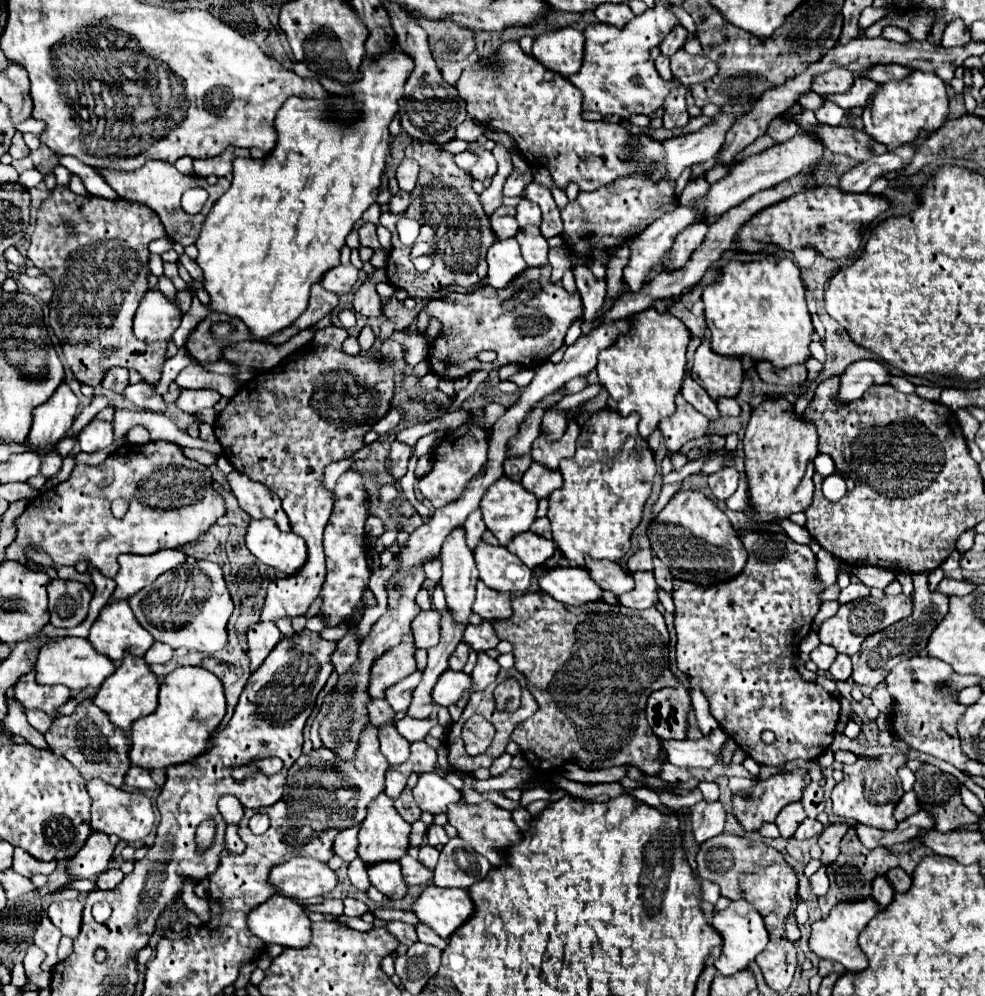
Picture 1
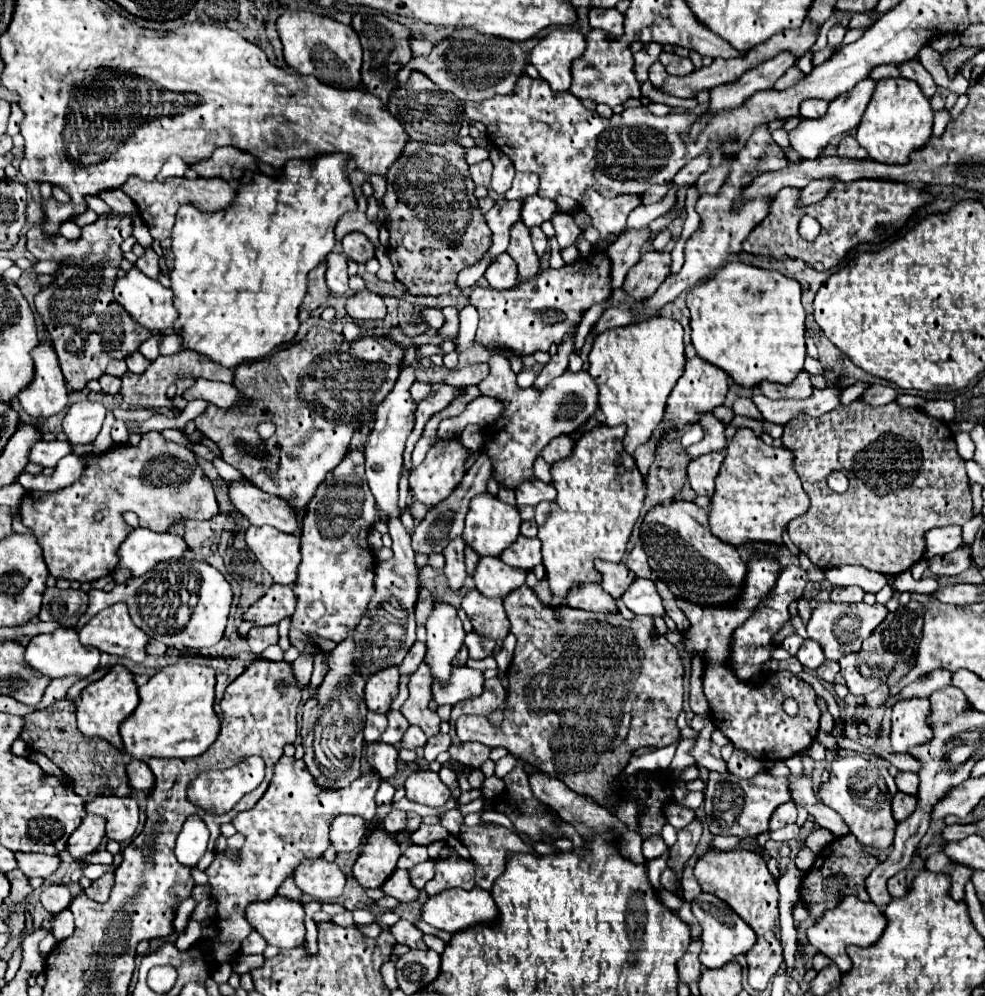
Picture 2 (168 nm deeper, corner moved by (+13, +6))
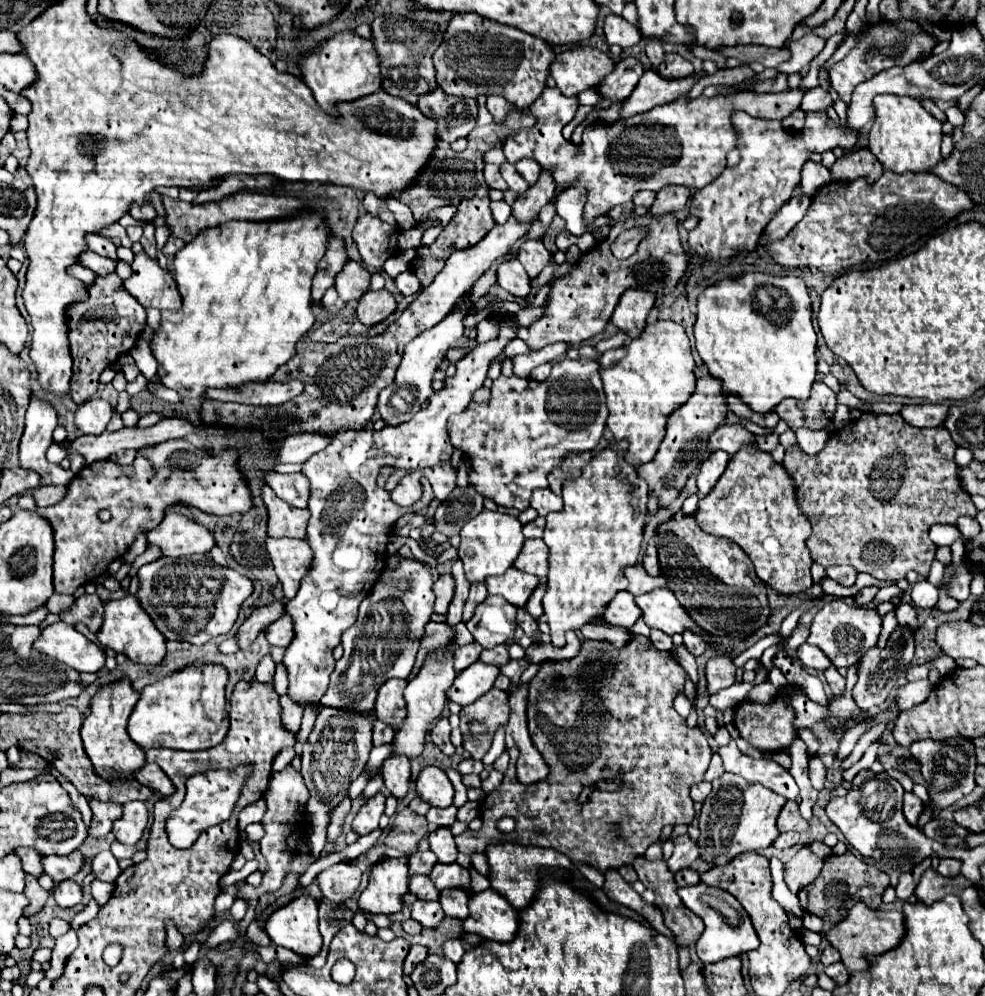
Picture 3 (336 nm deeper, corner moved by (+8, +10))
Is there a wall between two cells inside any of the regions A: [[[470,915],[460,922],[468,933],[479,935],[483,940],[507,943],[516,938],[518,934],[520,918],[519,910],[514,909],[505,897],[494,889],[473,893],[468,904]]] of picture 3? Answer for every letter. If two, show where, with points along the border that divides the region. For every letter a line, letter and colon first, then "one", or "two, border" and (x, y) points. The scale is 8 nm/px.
A: one

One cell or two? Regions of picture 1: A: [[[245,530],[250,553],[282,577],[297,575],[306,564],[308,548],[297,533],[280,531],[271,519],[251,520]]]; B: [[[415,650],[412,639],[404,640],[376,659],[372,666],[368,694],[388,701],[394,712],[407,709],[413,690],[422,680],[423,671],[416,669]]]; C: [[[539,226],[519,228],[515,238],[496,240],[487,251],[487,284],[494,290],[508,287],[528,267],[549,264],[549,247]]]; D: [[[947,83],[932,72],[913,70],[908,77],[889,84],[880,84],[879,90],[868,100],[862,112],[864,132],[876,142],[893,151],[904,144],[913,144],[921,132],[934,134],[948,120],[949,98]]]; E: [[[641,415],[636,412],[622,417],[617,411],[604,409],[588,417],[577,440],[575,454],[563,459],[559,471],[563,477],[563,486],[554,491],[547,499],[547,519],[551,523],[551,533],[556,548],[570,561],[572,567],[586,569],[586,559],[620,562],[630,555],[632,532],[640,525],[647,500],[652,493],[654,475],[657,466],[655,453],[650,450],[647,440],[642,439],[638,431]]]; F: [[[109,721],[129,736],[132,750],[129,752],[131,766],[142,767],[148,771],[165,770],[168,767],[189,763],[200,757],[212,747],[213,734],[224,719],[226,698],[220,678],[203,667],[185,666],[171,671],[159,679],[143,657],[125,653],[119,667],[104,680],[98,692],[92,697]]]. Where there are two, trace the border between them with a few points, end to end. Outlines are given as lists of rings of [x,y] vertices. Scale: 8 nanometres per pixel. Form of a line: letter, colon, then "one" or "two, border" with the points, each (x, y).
A: one
B: two, border (416, 670), (393, 684), (385, 692), (385, 699)
C: two, border (515, 237), (520, 249), (520, 255), (528, 266)
D: one
E: one
F: two, border (160, 679), (158, 682), (157, 706), (151, 713), (138, 718), (131, 725), (129, 735)

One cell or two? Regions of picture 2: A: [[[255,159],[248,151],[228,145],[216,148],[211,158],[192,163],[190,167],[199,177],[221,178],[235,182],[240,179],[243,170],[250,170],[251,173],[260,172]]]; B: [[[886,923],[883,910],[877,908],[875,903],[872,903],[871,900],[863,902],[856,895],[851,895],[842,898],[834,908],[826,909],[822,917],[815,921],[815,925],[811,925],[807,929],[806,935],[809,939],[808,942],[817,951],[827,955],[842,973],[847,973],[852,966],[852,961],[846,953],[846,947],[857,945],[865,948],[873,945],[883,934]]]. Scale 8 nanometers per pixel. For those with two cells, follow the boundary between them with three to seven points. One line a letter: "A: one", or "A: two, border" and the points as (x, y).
A: one
B: one

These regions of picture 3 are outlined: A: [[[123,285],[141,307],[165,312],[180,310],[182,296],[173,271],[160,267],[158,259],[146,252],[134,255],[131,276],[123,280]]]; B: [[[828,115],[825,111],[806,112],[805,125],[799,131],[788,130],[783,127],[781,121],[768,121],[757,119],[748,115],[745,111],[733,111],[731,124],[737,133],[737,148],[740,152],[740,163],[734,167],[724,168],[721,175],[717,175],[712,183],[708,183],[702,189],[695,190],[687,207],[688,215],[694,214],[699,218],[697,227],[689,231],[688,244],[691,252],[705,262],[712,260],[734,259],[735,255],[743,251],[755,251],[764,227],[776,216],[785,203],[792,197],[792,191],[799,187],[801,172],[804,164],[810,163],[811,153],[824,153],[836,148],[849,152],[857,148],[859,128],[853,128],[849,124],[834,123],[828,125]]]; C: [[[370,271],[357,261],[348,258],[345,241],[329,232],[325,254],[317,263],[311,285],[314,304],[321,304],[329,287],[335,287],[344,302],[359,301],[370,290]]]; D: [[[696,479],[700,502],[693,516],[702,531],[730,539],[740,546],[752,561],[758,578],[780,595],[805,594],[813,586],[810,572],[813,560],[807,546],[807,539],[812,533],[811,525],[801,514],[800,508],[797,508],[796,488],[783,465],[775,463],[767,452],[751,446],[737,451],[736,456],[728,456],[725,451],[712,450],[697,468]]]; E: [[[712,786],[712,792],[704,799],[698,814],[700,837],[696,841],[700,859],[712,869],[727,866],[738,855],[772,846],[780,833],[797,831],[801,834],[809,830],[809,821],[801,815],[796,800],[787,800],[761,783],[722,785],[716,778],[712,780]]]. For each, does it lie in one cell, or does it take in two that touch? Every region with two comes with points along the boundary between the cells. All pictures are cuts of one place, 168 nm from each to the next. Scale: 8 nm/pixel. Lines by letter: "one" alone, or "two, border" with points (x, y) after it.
A: one
B: one
C: two, border (348, 259), (334, 278), (333, 286)
D: two, border (731, 456), (715, 484), (705, 495), (700, 497)
E: two, border (787, 800), (776, 817), (776, 825), (781, 832)

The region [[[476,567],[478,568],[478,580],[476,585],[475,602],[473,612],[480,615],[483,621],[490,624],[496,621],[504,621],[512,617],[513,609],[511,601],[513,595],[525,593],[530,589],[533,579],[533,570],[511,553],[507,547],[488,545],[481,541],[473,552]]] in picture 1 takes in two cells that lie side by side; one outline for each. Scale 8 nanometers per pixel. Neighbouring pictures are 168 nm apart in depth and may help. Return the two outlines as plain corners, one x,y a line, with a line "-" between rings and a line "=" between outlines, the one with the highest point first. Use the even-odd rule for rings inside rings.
481,541
473,552
478,580
489,589
511,595
530,589
533,570
511,553
507,547
488,545
=
479,582
476,585
473,612
480,615
483,621
489,621
490,624
496,621
504,621
512,617
511,601
513,601
511,593
494,591
494,589
489,589
484,583

